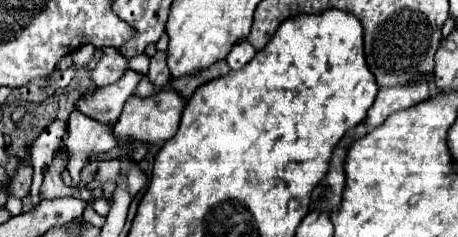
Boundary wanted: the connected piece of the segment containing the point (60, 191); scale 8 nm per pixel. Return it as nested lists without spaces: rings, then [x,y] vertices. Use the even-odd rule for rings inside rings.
[[[57,154],[51,162],[51,166],[45,170],[45,178],[43,178],[43,184],[41,184],[41,200],[55,200],[55,198],[63,198],[66,196],[73,196],[85,203],[90,201],[91,192],[86,188],[75,189],[65,186],[61,182],[61,172],[65,170],[65,164],[67,164],[67,156],[65,154]]]

